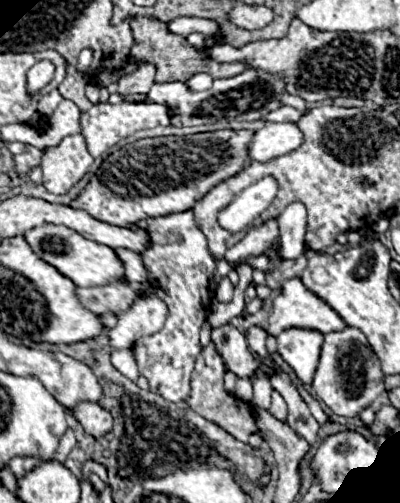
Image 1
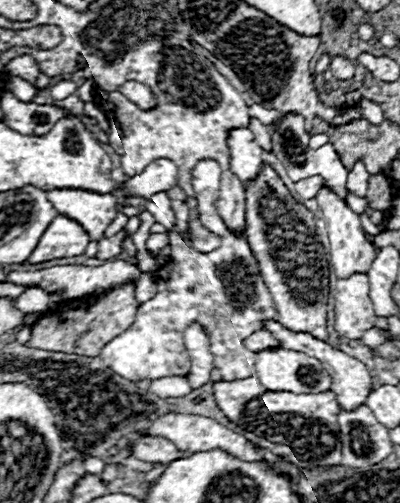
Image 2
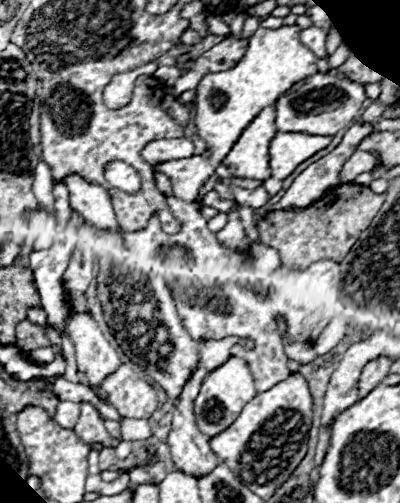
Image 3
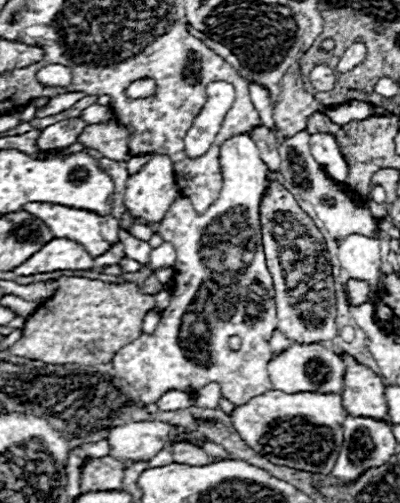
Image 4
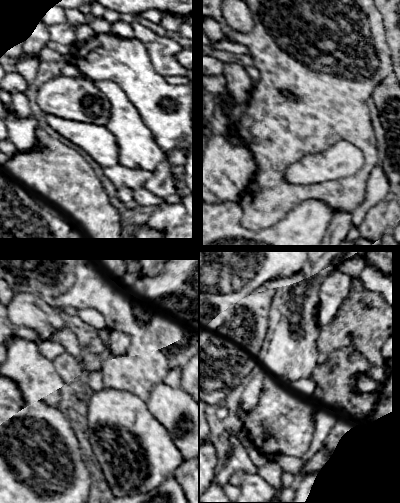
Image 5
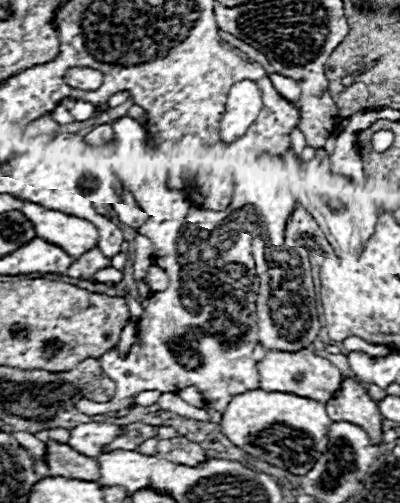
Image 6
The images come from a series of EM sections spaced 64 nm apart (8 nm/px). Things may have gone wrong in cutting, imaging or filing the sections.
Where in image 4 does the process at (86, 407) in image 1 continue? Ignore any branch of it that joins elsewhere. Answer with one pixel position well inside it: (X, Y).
(185, 454)

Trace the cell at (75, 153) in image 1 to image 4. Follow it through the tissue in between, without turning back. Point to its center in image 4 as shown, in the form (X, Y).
(357, 290)

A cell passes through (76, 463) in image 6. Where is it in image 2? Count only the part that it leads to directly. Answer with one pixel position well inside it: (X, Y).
(87, 488)

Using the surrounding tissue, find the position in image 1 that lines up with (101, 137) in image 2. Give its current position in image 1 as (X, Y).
(339, 248)

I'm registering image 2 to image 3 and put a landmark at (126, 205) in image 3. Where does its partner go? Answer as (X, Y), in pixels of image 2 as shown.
(227, 194)

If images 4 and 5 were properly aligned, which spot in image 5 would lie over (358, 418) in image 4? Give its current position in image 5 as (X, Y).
(179, 482)

